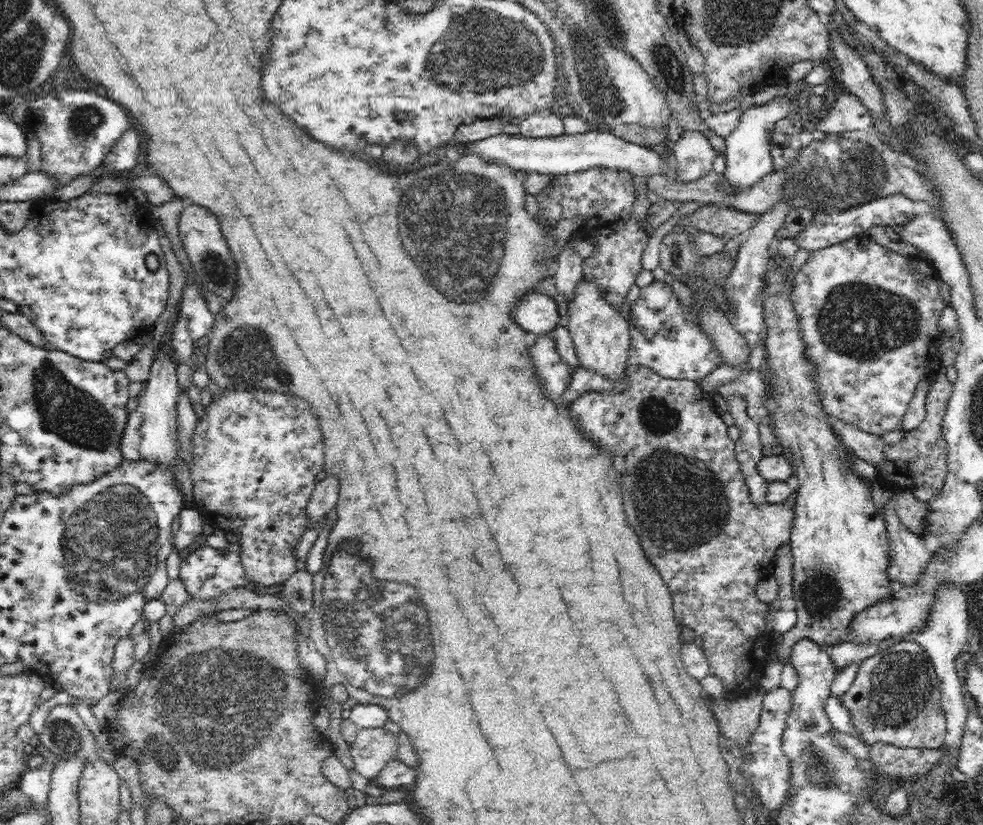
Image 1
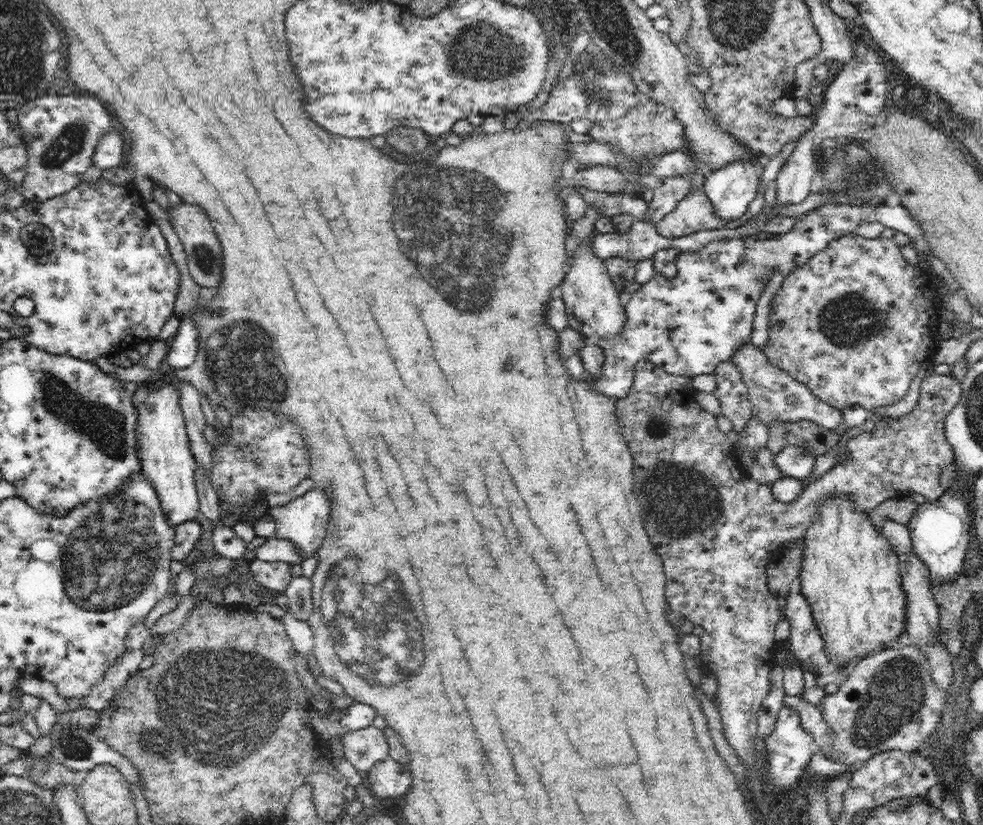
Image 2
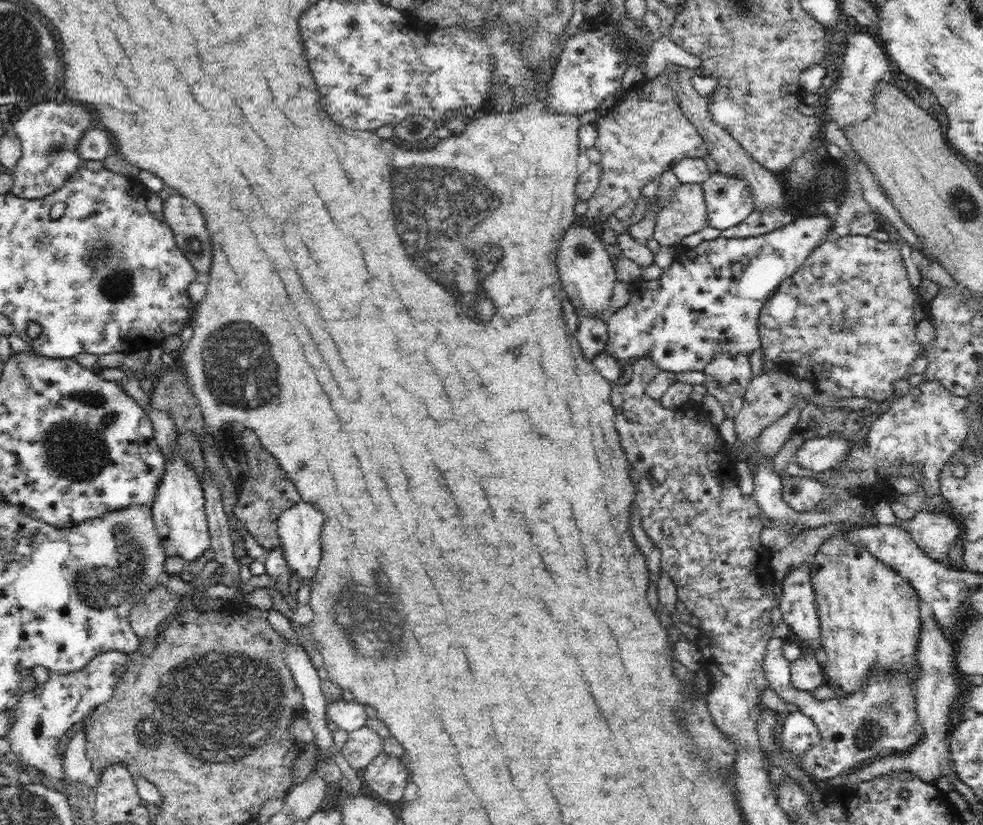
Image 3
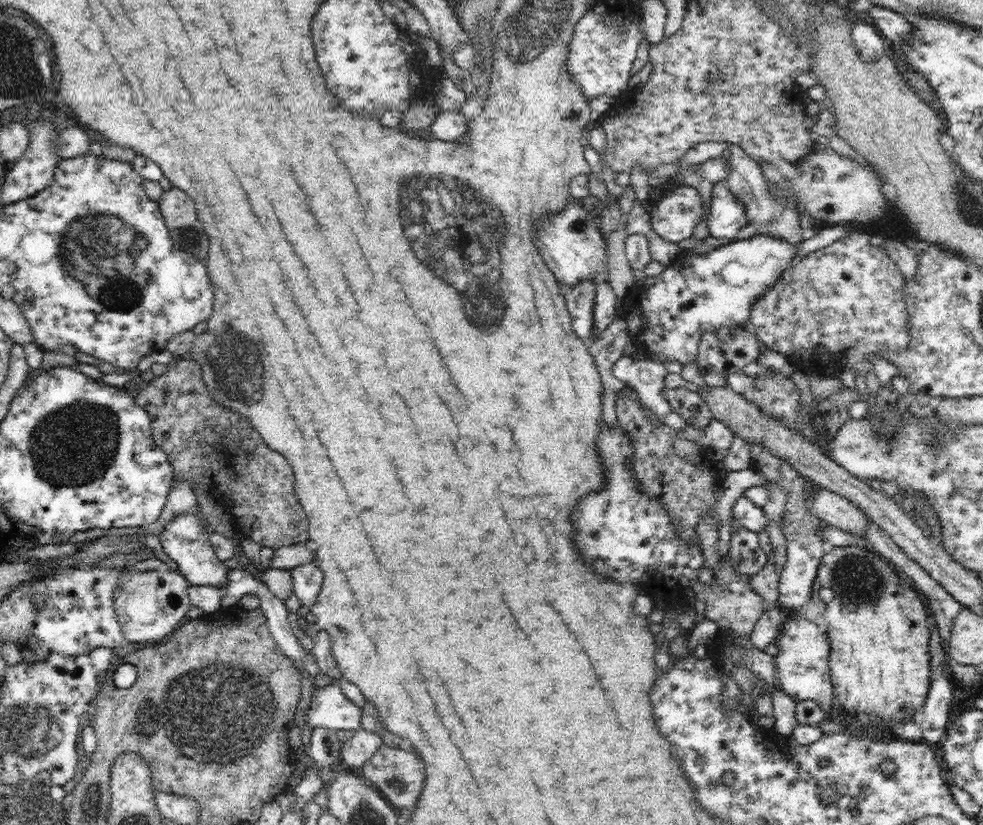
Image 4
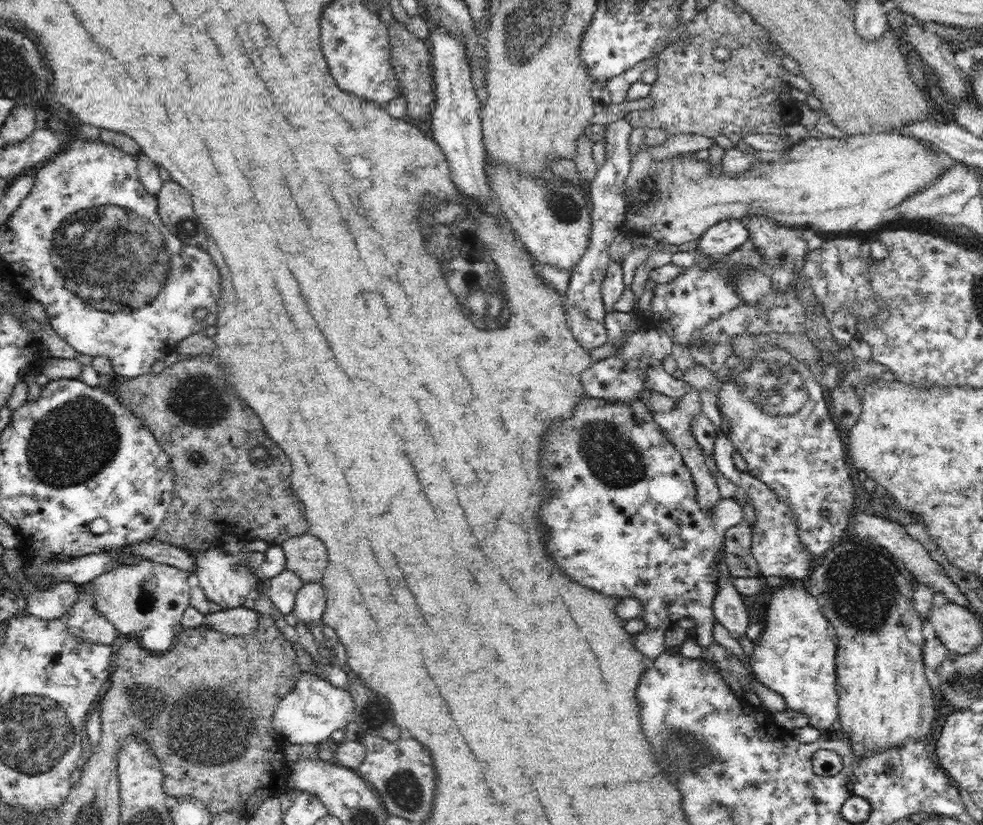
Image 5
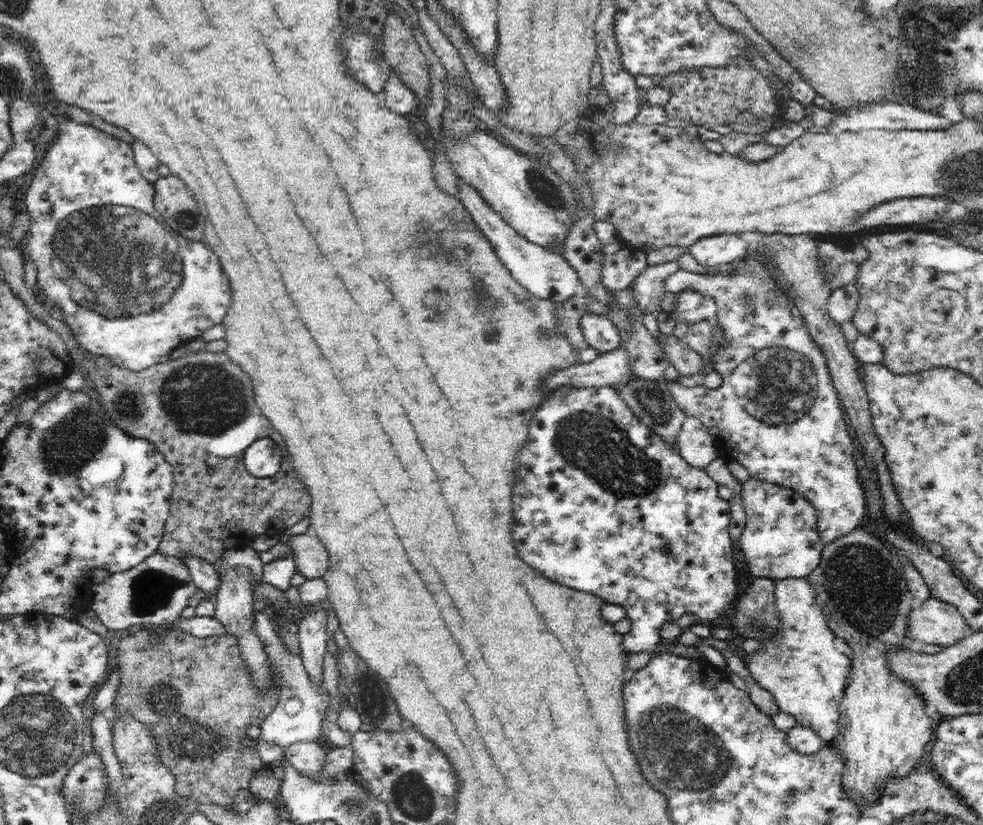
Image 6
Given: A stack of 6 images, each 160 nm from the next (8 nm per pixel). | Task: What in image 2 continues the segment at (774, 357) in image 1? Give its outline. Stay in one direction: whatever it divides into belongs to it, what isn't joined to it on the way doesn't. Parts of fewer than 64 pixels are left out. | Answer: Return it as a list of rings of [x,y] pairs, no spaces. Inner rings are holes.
[[[831,498],[821,506],[821,517],[805,534],[800,585],[812,605],[829,662],[851,671],[863,658],[900,642],[908,632],[909,602],[902,562],[866,515],[850,508],[846,498]]]

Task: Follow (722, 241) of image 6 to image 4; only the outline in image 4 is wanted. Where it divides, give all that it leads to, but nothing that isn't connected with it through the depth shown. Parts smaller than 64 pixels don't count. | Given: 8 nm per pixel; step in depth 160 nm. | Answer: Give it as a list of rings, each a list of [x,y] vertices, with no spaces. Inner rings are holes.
[[[723,183],[716,184],[713,205],[706,224],[710,238],[736,240],[743,228],[748,228],[744,207],[732,196],[731,189]]]

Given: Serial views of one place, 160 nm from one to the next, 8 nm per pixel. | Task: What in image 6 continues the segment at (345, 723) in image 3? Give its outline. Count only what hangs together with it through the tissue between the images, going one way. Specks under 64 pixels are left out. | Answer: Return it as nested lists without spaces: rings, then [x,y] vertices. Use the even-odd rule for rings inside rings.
[[[255,613],[255,617],[258,624],[256,633],[264,642],[270,660],[275,666],[276,673],[278,673],[279,699],[278,704],[260,726],[260,736],[258,736],[260,740],[254,740],[242,735],[237,740],[237,744],[242,747],[244,753],[246,751],[256,751],[258,753],[260,742],[270,744],[270,746],[282,746],[282,748],[286,749],[287,746],[298,741],[321,739],[322,718],[324,718],[324,712],[326,712],[329,704],[329,695],[326,695],[326,693],[316,695],[314,693],[314,689],[312,689],[312,685],[308,681],[308,673],[306,673],[302,657],[296,652],[291,652],[282,643],[282,639],[277,635],[278,630],[272,624],[272,621],[260,613]]]

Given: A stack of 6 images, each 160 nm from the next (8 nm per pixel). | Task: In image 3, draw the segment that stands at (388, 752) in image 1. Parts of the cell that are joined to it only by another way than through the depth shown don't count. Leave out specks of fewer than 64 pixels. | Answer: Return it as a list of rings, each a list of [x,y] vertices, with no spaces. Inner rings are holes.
[[[364,726],[348,733],[342,752],[351,768],[362,770],[382,750],[383,742],[380,735],[375,730]]]

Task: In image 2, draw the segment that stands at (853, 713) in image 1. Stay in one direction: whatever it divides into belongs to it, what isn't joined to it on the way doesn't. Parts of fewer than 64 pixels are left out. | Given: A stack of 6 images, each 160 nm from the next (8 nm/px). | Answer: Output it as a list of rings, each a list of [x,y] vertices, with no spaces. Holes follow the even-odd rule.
[[[908,645],[903,648],[876,651],[863,658],[852,668],[847,681],[843,682],[837,692],[829,695],[820,693],[819,699],[813,704],[822,713],[829,732],[832,732],[830,748],[826,752],[819,753],[824,754],[832,762],[852,766],[852,764],[863,765],[884,751],[899,750],[912,753],[924,749],[928,736],[936,729],[942,716],[945,700],[944,693],[934,687],[928,675],[926,657],[918,649]]]

